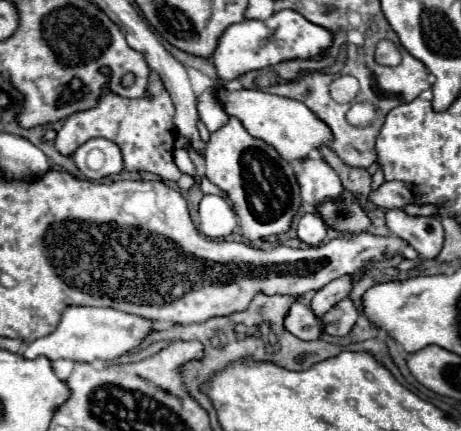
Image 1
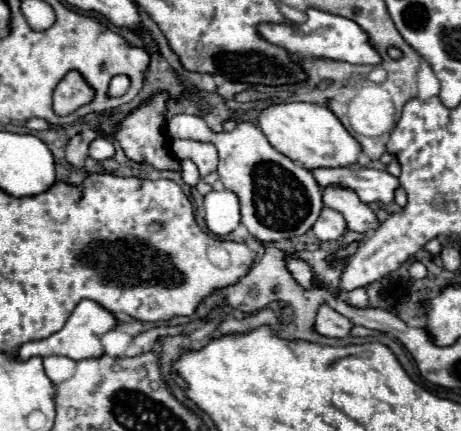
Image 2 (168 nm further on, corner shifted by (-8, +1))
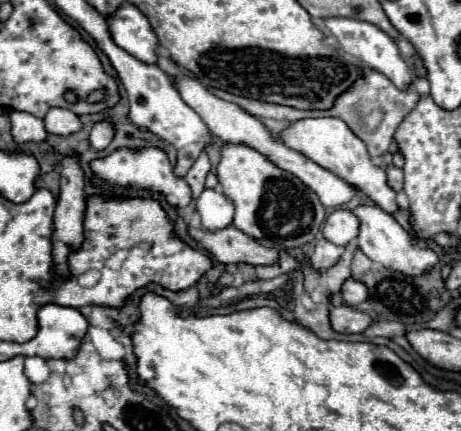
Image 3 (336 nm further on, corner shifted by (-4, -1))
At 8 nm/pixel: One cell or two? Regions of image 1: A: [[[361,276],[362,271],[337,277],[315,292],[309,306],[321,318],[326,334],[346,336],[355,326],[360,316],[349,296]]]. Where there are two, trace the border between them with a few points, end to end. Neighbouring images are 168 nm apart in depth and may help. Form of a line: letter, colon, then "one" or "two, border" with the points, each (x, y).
A: two, border (348, 298), (342, 298), (320, 317)

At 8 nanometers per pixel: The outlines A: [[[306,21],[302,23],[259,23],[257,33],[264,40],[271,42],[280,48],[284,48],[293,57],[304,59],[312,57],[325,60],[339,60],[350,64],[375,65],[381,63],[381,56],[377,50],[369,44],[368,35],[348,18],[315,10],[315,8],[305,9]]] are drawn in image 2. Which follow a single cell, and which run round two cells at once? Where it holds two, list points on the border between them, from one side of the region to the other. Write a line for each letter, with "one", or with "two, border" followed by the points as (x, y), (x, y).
A: one

